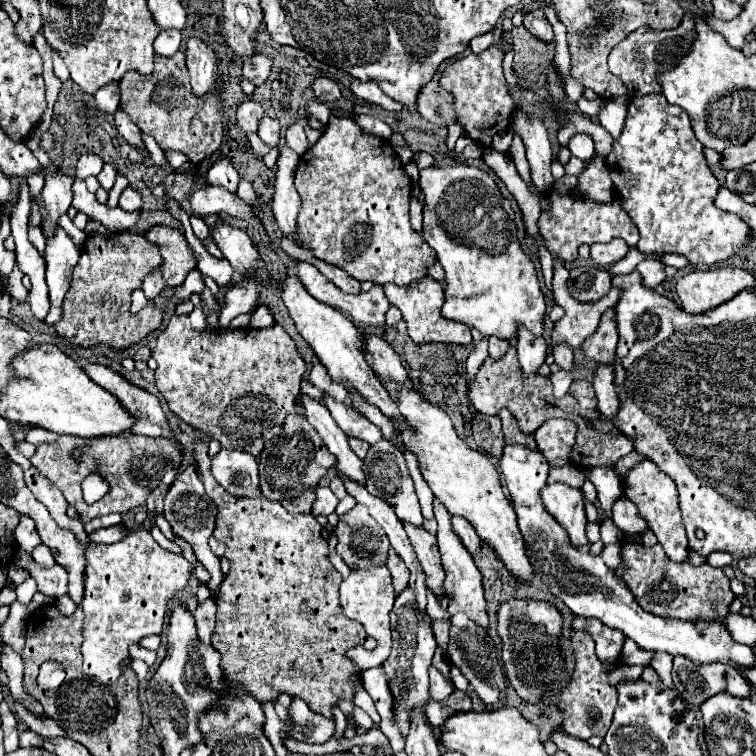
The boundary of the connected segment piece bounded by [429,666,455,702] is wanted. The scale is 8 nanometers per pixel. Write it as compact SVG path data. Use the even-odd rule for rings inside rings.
M429 668L429 682L431 682L431 686L429 686L429 694L431 694L431 698L433 700L437 700L437 702L441 702L441 700L445 700L455 688L443 678L443 674L437 670L437 668Z

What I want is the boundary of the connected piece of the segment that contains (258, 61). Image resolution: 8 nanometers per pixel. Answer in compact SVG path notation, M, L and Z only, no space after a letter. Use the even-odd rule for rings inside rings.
M253 54L243 64L243 76L247 80L251 80L255 86L261 86L269 76L269 66L271 66L271 60L267 56Z

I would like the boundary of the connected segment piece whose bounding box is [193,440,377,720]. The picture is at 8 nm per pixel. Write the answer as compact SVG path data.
M197 440L193 458L199 464L203 486L207 496L215 502L219 514L213 536L227 544L225 558L231 562L231 570L225 576L217 598L217 626L213 636L213 648L221 652L221 670L225 678L235 686L239 696L255 696L259 702L277 698L287 692L305 700L311 712L333 720L333 706L341 700L353 700L355 682L361 682L361 668L347 656L355 646L373 650L375 638L367 636L359 622L349 620L339 606L341 574L329 562L327 540L321 536L321 526L311 514L289 514L281 502L259 498L237 498L225 492L211 476L211 458L207 456L209 444Z

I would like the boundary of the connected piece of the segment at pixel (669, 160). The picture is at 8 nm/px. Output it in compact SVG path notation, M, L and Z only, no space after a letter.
M647 94L641 98L633 98L629 104L627 120L623 132L613 142L611 154L605 158L607 170L611 166L611 180L615 184L617 200L621 208L629 214L629 218L639 228L639 252L645 256L653 254L681 254L689 260L689 264L719 264L729 260L731 256L745 250L751 240L751 228L739 216L731 212L723 212L715 208L715 196L719 192L719 180L711 172L703 144L695 140L695 132L691 128L691 118L673 104L667 104L663 94Z

